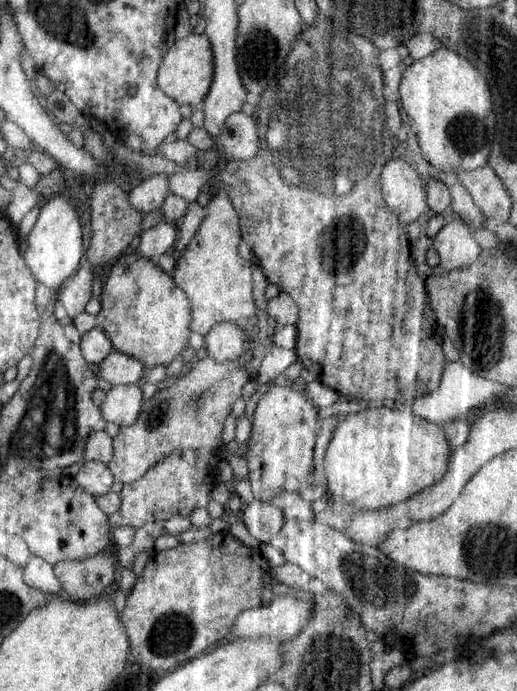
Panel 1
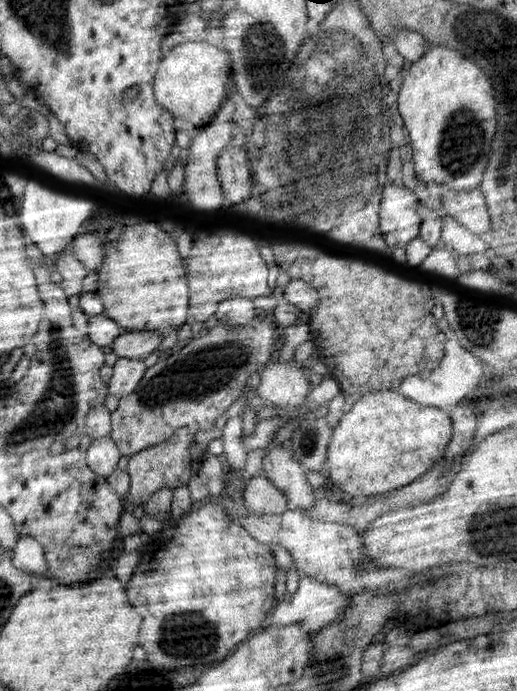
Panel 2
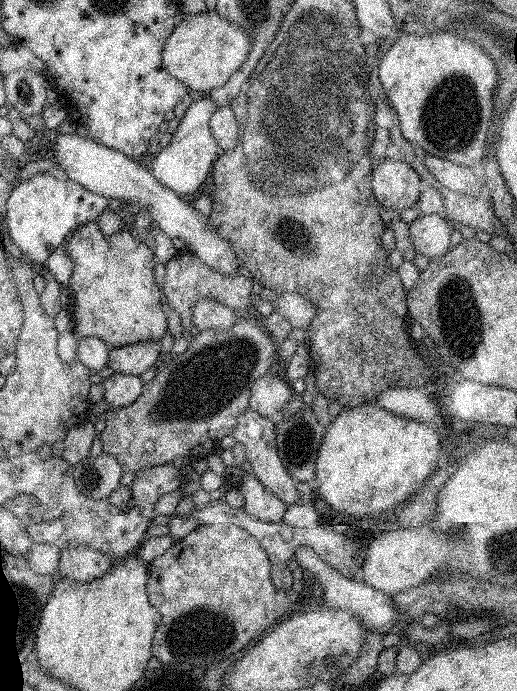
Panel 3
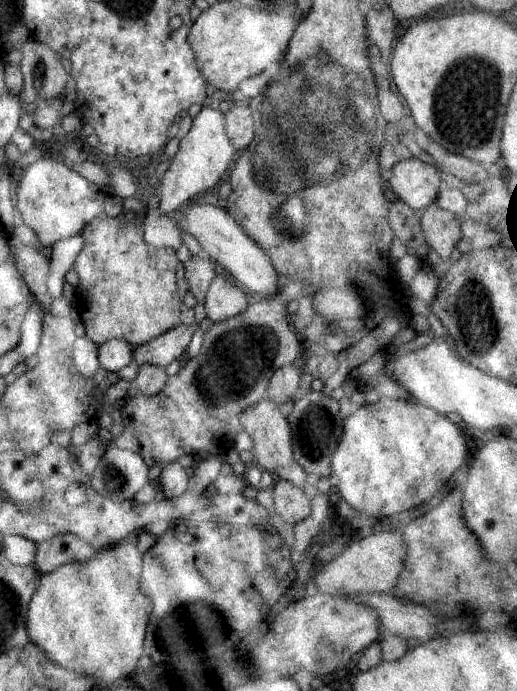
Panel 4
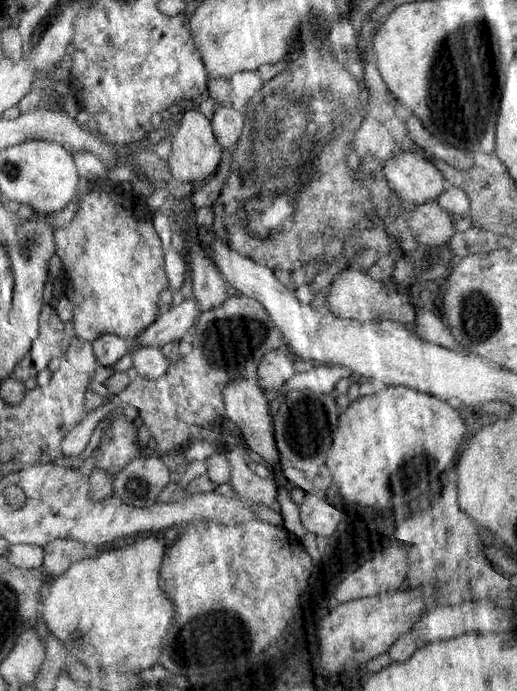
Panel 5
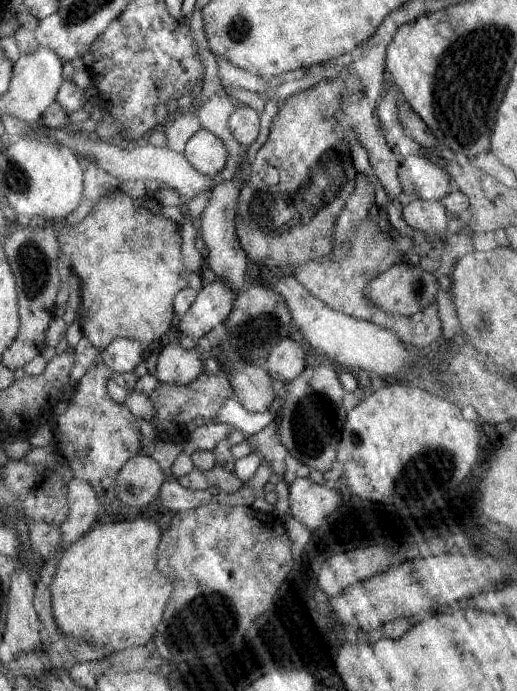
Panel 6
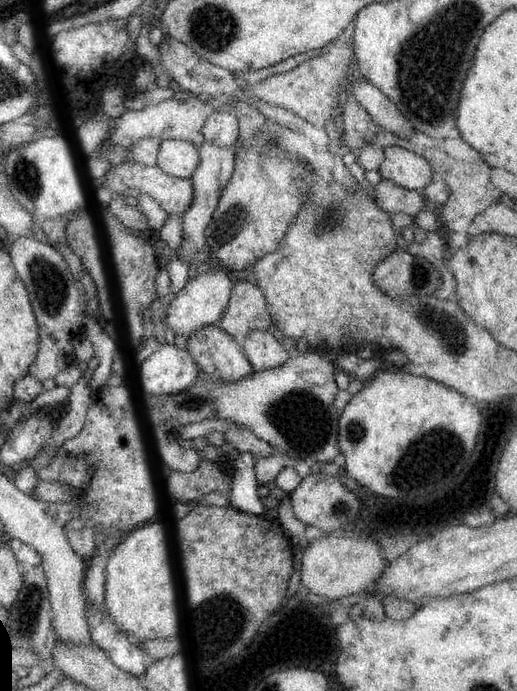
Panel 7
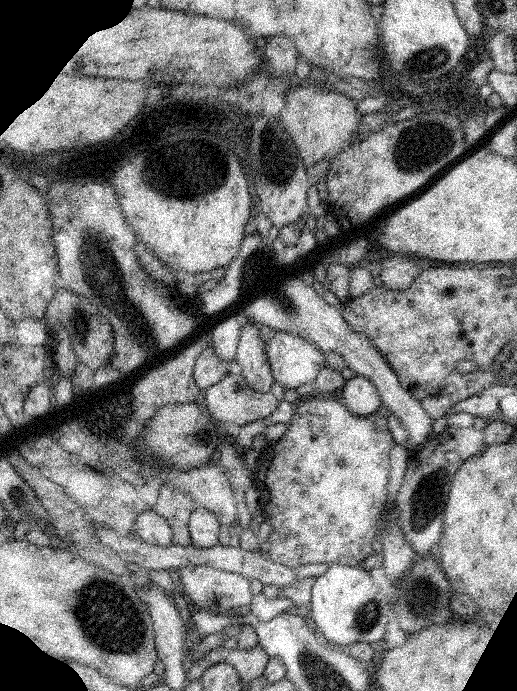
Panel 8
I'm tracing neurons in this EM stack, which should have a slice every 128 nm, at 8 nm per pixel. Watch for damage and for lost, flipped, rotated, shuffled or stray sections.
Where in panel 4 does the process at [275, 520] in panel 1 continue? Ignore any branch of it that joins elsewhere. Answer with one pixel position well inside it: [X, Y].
[292, 504]

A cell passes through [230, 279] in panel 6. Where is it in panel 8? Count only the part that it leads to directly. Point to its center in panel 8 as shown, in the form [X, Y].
[176, 509]

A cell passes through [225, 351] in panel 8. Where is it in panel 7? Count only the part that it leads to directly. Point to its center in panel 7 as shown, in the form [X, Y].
[264, 351]

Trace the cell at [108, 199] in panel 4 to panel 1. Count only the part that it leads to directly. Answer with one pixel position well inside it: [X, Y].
[53, 250]

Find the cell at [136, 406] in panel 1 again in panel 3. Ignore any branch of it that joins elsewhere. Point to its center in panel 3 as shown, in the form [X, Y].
[119, 390]

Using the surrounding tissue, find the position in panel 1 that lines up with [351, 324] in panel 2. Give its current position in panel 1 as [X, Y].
[346, 341]

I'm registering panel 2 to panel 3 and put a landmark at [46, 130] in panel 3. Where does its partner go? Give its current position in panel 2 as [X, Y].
[47, 156]

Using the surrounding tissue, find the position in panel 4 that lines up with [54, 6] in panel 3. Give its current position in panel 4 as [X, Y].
[69, 6]

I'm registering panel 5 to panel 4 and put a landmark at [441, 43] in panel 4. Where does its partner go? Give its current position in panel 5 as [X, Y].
[435, 30]

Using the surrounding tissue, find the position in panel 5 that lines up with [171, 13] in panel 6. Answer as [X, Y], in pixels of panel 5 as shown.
[164, 8]

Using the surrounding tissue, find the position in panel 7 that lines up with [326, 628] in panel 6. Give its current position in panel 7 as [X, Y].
[331, 626]

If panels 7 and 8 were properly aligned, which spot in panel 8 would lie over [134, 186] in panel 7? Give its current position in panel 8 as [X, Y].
[249, 531]

